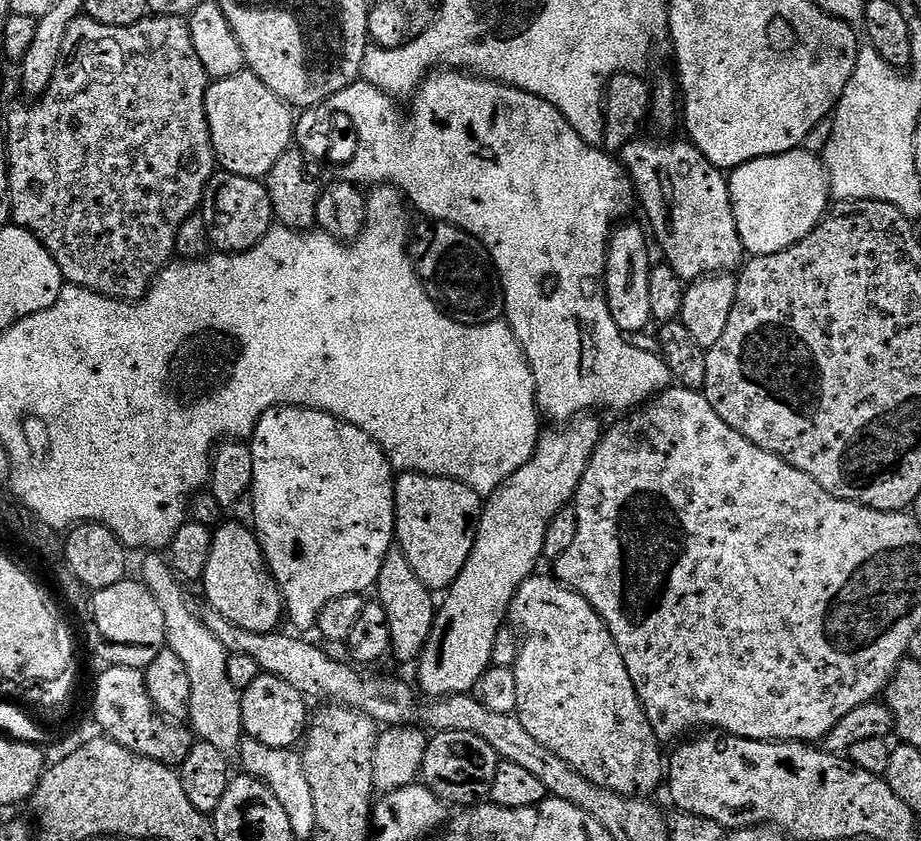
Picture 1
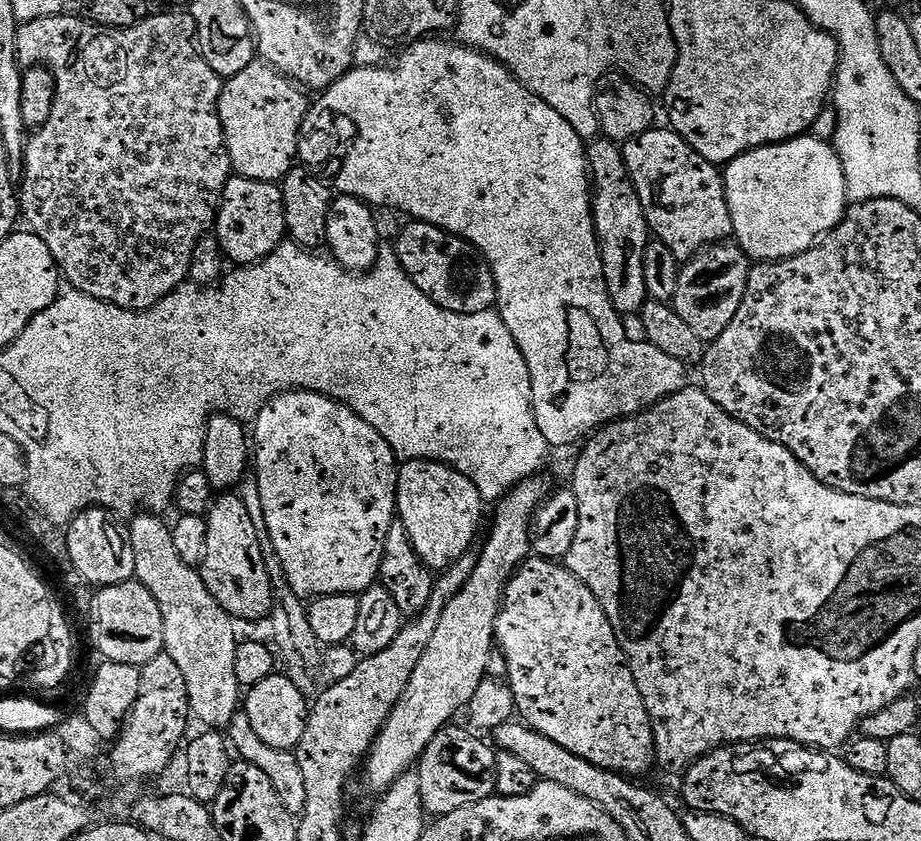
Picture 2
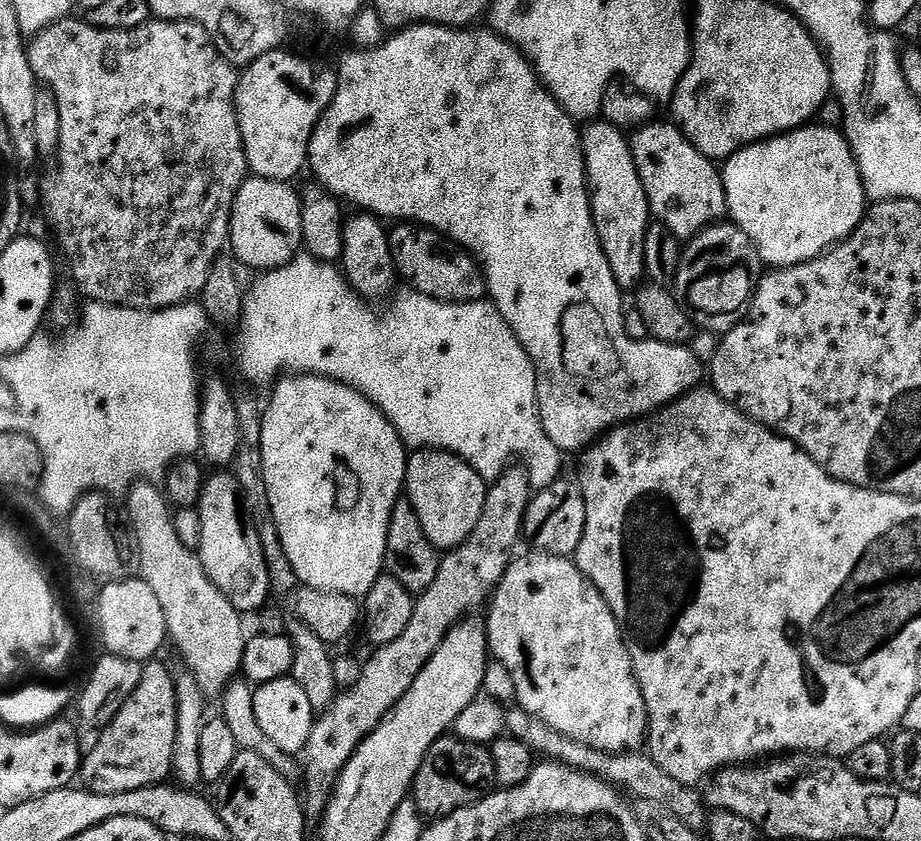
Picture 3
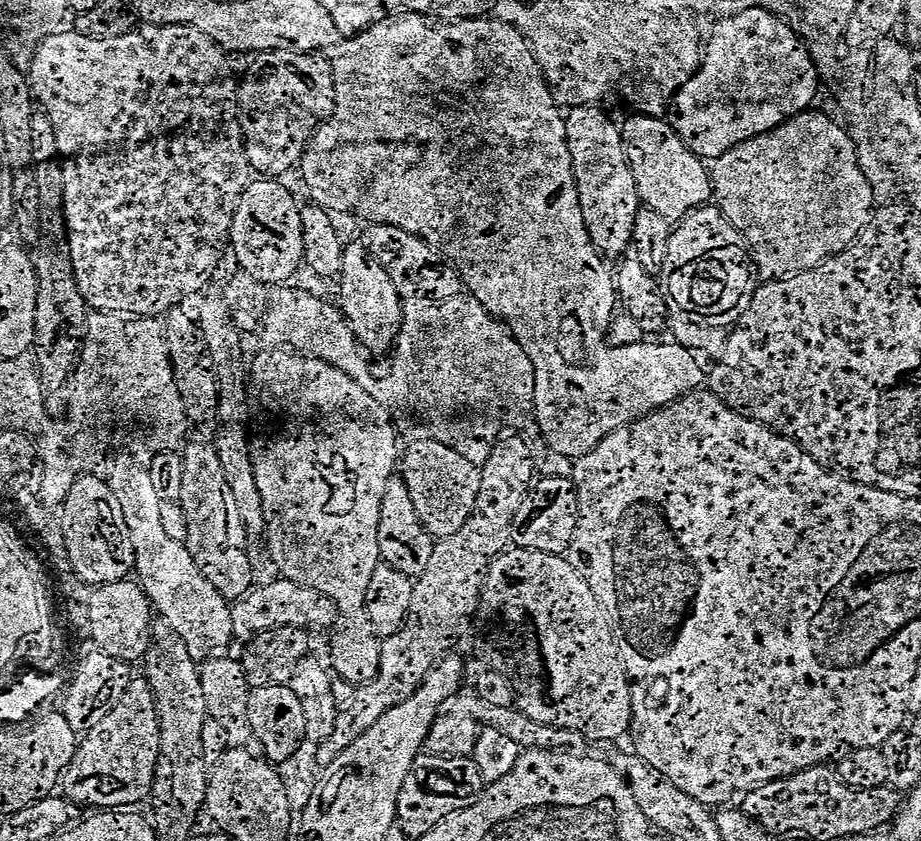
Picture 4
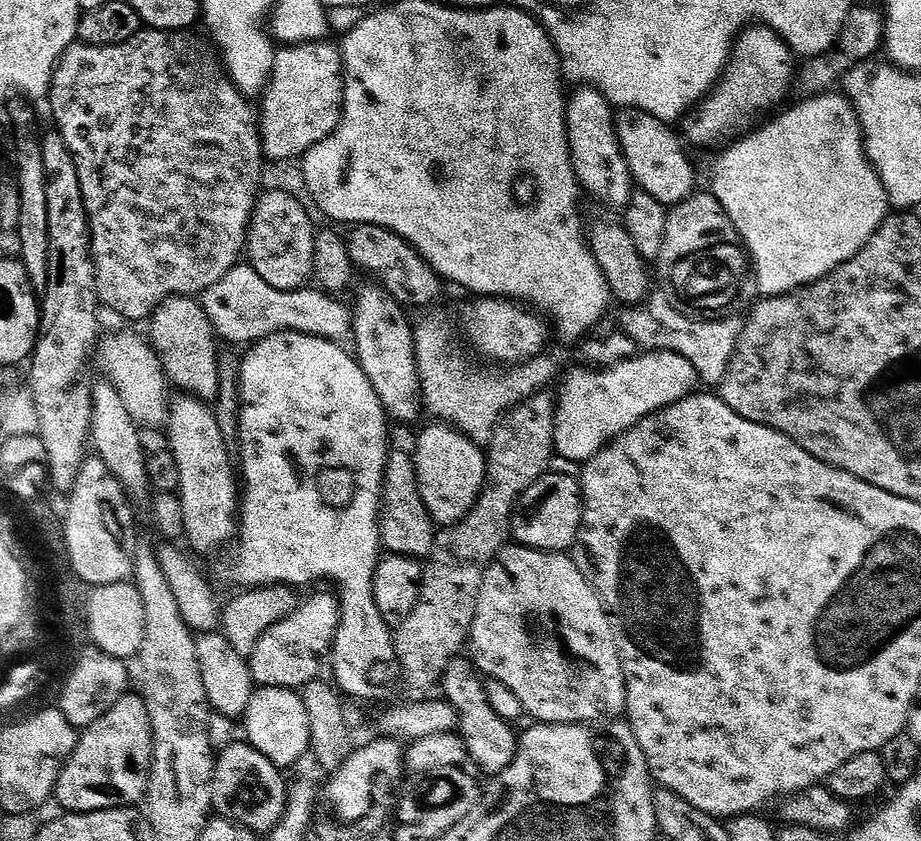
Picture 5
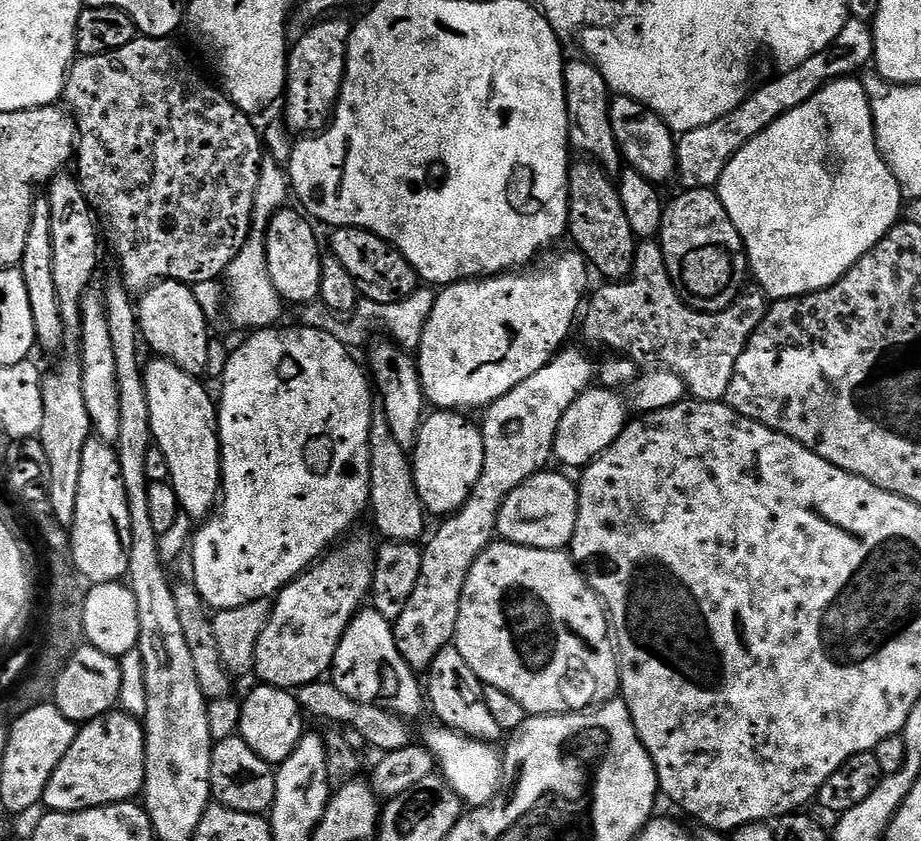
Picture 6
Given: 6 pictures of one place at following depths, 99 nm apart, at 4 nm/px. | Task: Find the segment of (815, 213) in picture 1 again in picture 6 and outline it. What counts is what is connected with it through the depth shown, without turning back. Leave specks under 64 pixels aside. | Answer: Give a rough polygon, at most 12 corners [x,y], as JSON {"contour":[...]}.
{"contour":[[830,81],[715,185],[773,301],[902,216],[868,92]]}

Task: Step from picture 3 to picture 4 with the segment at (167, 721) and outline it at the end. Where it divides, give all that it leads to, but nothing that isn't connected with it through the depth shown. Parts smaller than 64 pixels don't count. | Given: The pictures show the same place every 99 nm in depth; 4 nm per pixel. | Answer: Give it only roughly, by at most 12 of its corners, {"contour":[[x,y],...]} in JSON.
{"contour":[[147,679],[76,745],[62,792],[92,810],[152,795],[160,719]]}

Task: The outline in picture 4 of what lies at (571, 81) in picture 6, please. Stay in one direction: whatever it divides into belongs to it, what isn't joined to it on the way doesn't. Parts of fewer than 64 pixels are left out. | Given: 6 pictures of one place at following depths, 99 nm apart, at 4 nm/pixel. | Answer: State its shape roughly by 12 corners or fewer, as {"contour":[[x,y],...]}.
{"contour":[[577,104],[568,149],[601,245],[633,239],[642,197],[620,124]]}

